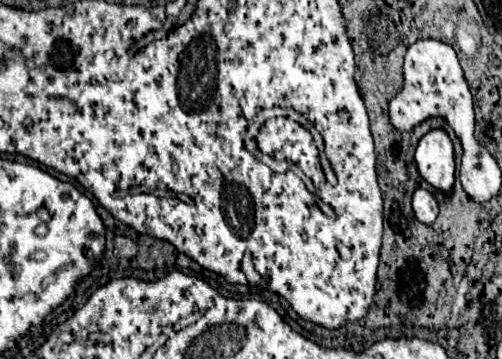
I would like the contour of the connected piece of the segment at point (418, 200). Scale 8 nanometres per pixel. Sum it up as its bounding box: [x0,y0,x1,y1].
[412,189,438,223]

